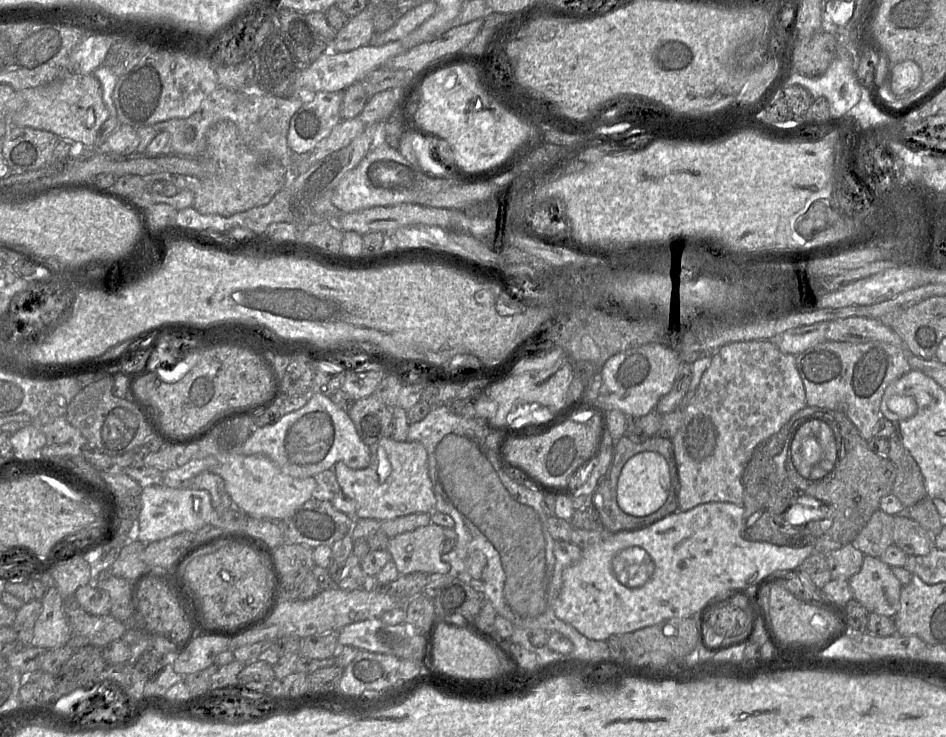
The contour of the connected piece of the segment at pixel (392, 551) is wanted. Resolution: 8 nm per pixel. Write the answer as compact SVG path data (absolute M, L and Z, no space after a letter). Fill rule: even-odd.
M430 523L390 538L387 551L400 575L447 574L450 565L441 560L443 527Z

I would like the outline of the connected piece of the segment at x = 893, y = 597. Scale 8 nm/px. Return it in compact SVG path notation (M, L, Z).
M864 555L860 570L848 582L853 598L869 613L893 617L897 612L902 584L879 557Z

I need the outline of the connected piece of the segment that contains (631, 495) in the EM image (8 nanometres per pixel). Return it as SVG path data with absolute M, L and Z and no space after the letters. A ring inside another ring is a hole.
M651 451L632 456L623 466L617 482L617 503L620 509L635 517L656 512L667 500L670 492L671 474L666 459Z

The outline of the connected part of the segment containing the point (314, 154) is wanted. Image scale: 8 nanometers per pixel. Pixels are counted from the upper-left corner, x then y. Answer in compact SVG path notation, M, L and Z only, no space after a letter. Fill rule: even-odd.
M359 117L341 120L326 138L307 152L308 167L349 145L354 138L363 132L365 127L366 125Z

